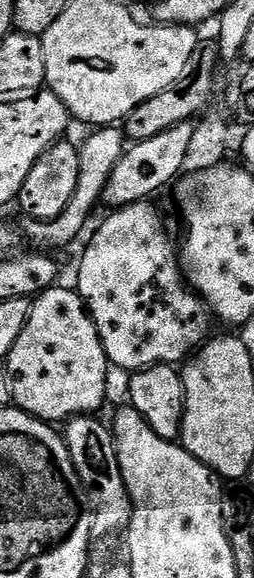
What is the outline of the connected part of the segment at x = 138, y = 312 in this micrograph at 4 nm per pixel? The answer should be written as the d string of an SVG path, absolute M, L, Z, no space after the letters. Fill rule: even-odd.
M137 202L110 212L91 236L78 266L76 289L96 324L107 363L111 367L119 366L125 372L185 363L212 334L210 309L197 294L188 292L188 283L176 257L175 243L174 246L170 243L157 208L150 205L154 204Z

